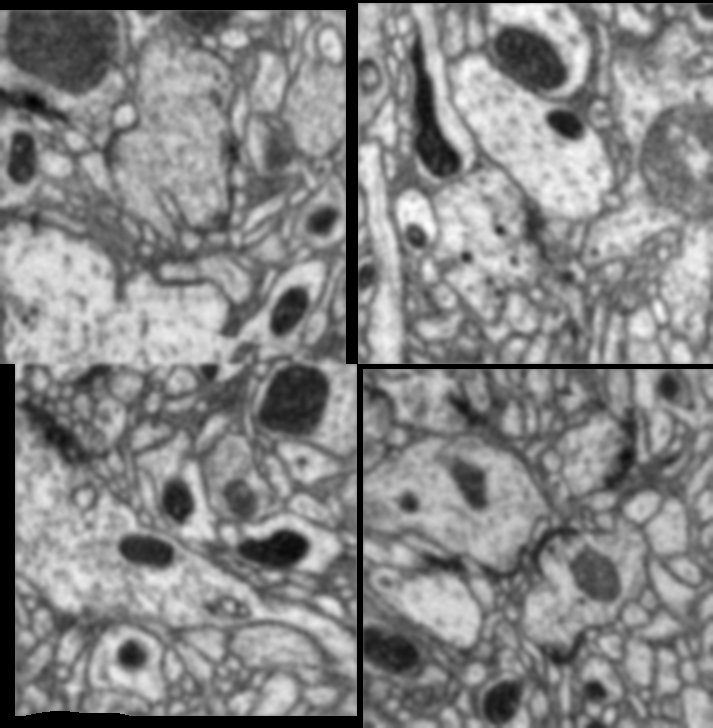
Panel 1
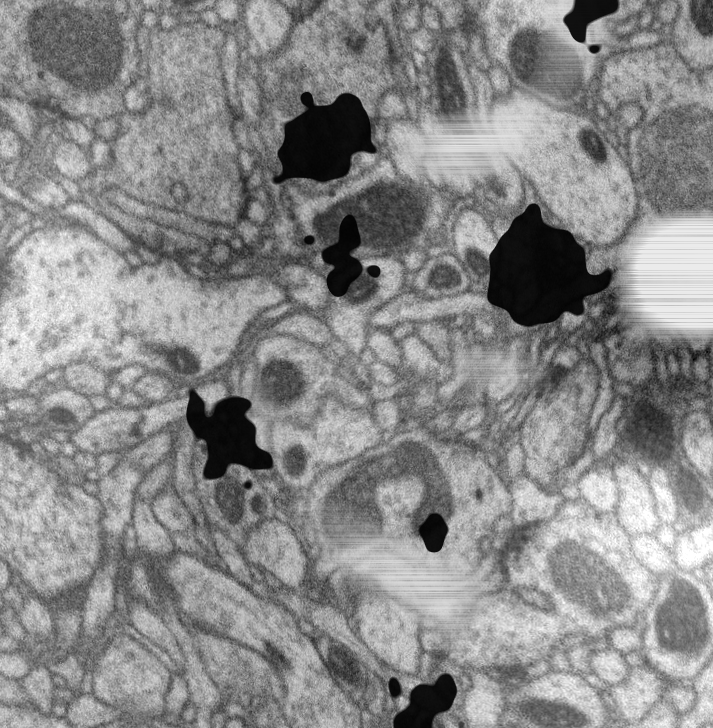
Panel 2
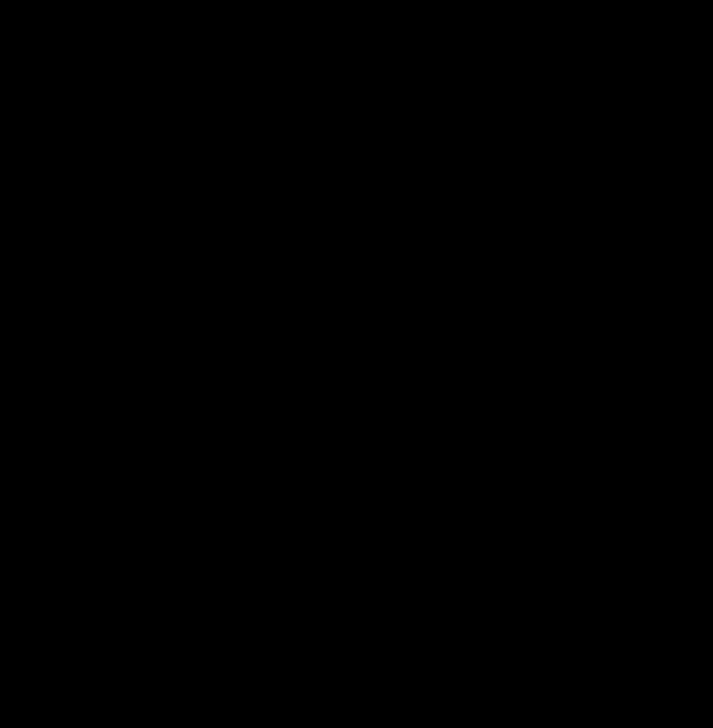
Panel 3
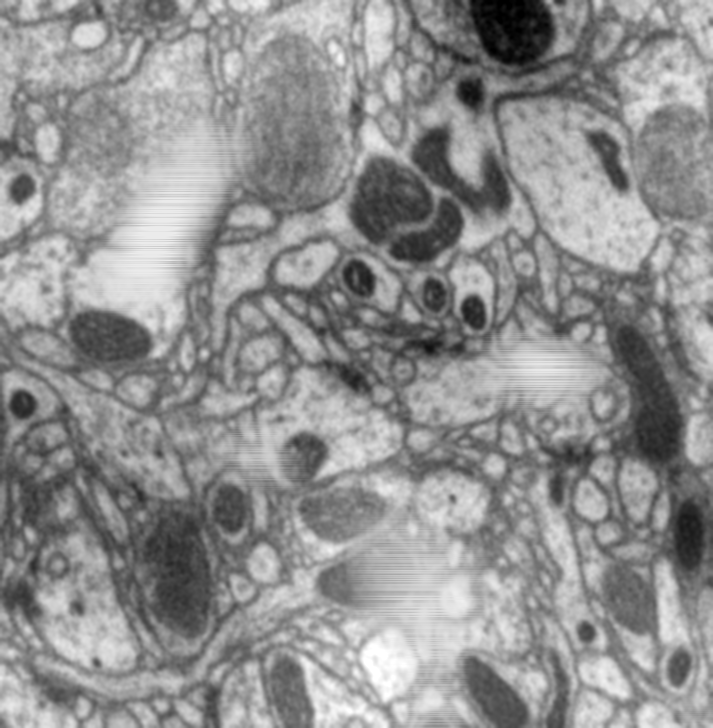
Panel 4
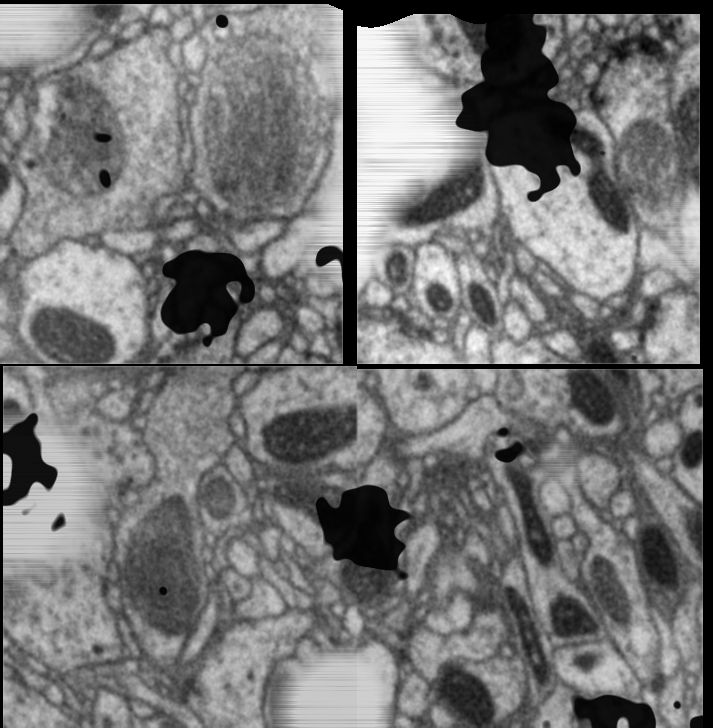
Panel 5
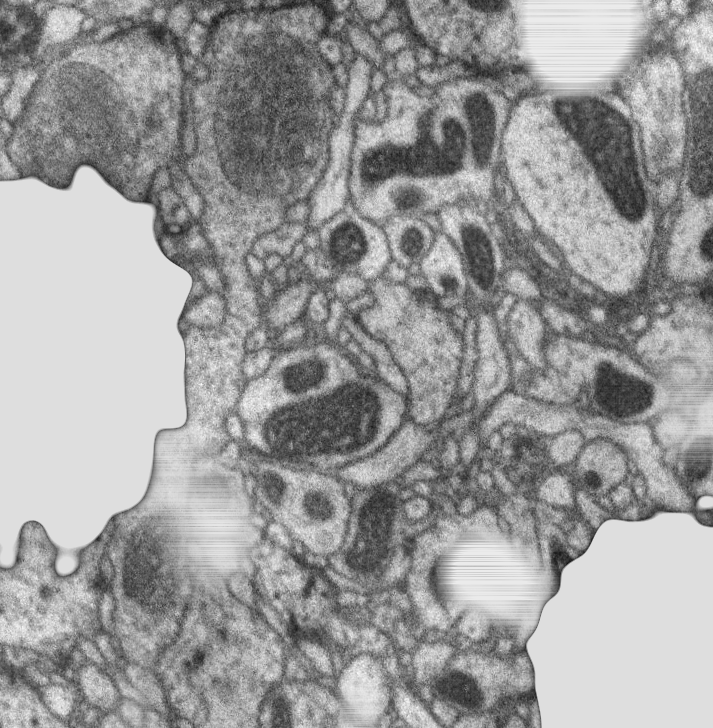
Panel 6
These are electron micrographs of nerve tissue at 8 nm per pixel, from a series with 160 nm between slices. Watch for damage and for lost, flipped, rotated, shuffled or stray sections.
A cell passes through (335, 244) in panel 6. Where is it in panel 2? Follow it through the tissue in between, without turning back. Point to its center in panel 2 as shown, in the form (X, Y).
(371, 284)

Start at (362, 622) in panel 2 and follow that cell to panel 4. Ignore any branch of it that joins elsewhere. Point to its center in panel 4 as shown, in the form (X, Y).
(388, 657)

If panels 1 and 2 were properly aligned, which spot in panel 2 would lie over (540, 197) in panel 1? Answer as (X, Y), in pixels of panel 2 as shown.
(571, 210)

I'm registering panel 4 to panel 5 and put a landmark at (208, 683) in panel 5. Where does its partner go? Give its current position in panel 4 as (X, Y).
(211, 684)

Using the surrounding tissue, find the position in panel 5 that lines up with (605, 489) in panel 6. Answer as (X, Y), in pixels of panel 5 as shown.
(594, 494)

